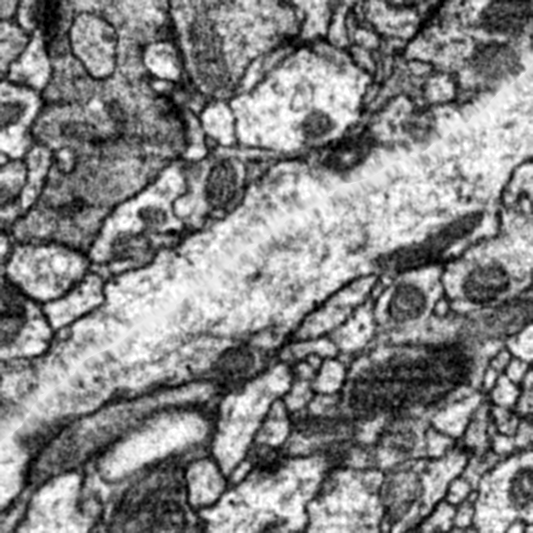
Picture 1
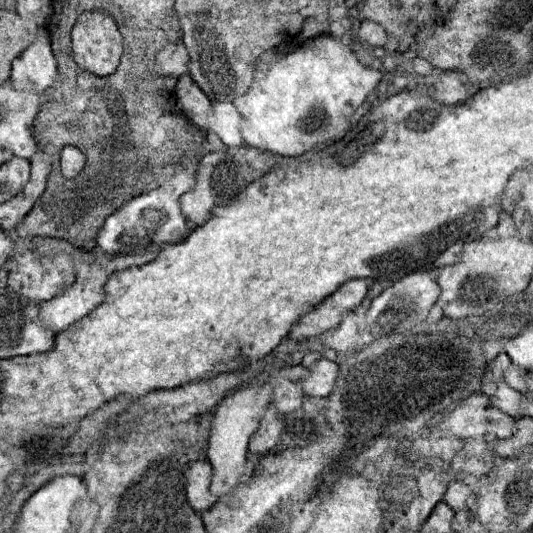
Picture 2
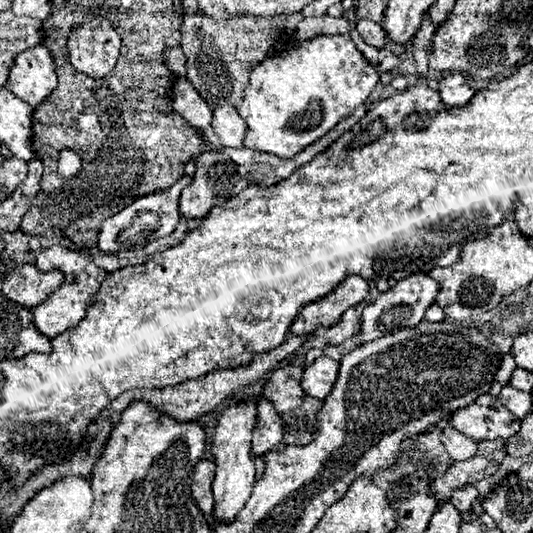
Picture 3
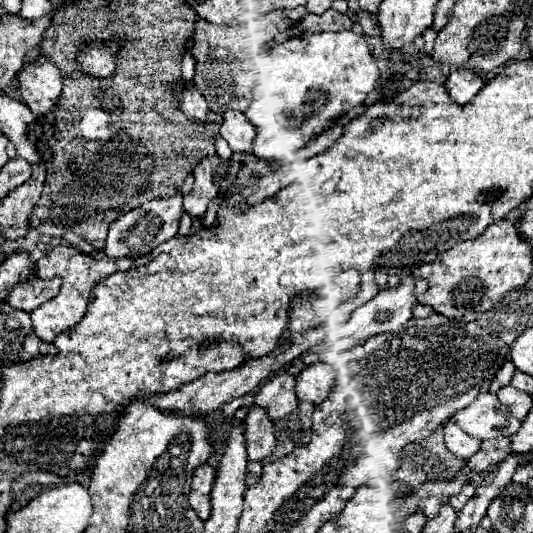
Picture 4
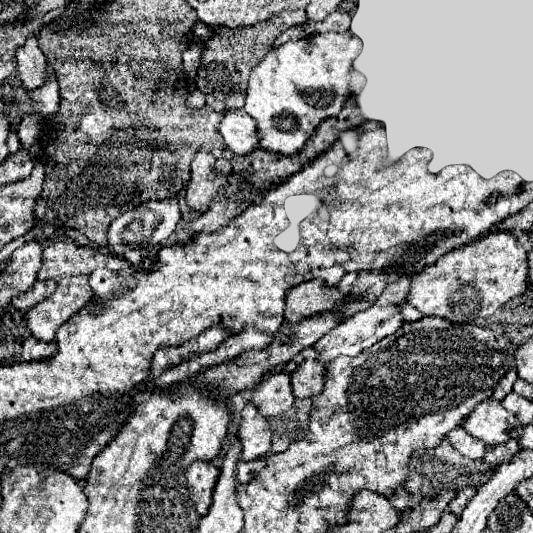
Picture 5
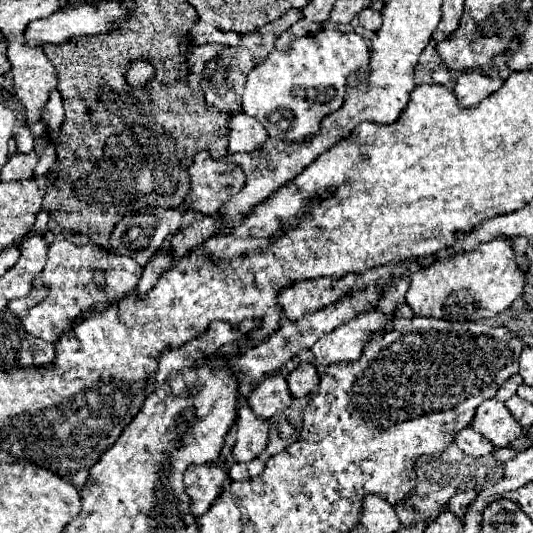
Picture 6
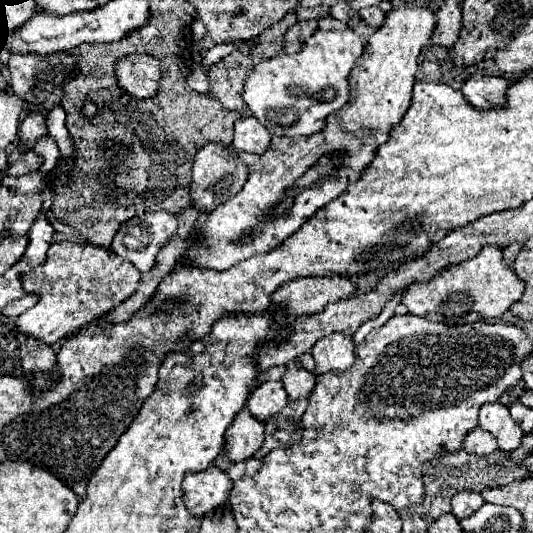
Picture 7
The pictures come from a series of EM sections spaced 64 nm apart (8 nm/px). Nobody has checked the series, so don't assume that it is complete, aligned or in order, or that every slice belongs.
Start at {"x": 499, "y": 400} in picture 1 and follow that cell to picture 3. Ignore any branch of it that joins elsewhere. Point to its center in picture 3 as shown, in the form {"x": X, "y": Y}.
{"x": 520, "y": 403}

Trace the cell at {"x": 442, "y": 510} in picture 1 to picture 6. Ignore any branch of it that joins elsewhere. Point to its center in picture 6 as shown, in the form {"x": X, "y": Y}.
{"x": 447, "y": 527}

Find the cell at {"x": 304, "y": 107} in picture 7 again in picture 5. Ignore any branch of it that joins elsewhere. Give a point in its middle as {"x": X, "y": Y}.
{"x": 295, "y": 87}

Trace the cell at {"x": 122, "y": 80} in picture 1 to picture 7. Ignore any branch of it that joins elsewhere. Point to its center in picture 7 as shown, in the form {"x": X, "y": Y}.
{"x": 136, "y": 158}

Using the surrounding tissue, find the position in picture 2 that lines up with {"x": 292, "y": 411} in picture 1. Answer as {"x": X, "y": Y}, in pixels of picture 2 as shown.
{"x": 289, "y": 413}

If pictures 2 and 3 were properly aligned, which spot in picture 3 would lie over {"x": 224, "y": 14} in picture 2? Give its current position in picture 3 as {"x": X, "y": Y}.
{"x": 221, "y": 15}

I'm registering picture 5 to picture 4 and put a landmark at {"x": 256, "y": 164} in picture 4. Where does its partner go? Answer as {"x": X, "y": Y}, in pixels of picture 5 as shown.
{"x": 255, "y": 160}

